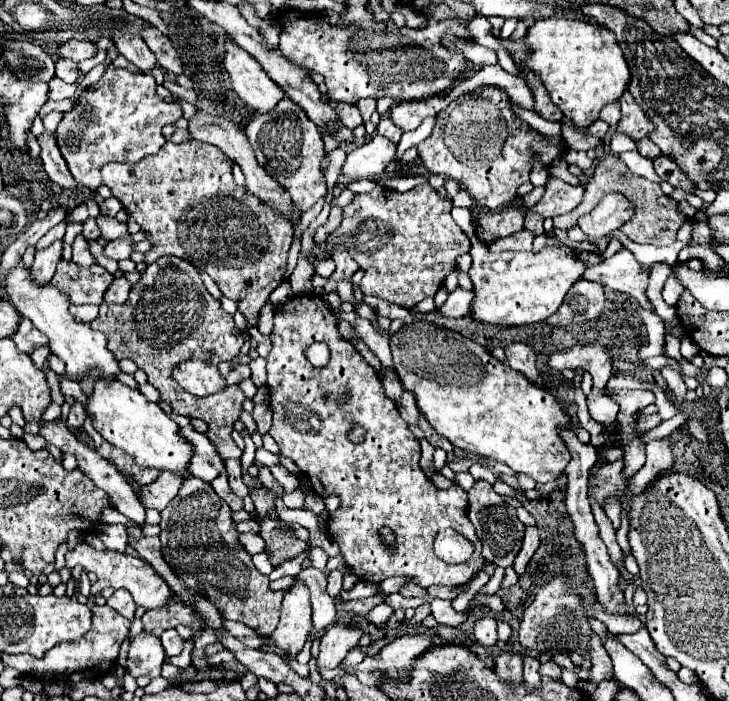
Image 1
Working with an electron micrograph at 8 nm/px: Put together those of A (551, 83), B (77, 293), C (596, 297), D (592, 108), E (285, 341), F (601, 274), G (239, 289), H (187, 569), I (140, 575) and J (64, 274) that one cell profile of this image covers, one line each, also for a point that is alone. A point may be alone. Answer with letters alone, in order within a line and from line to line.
A D
B J
C
E
F
G
H
I

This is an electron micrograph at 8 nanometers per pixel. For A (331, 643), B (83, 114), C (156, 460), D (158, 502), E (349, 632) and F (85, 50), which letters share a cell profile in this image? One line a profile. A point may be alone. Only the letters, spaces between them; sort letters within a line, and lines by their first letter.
A E
B
C
D
F

